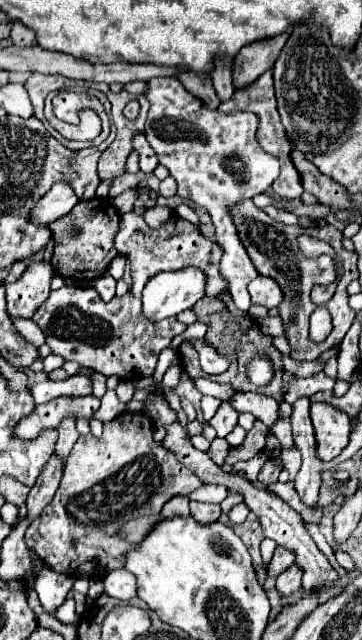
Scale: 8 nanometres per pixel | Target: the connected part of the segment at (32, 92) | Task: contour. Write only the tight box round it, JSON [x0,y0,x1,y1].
[25,73,65,121]

